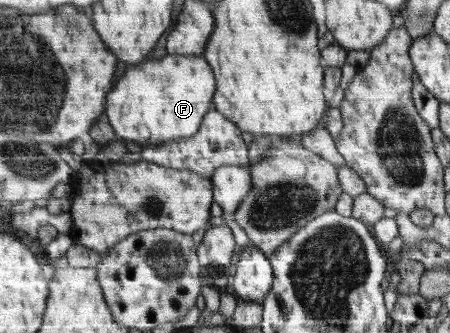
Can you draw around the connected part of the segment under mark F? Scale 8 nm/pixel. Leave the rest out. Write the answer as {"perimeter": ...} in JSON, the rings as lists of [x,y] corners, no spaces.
{"perimeter":[[[171,55],[162,59],[141,62],[125,72],[117,82],[115,90],[107,98],[106,116],[111,118],[111,125],[120,139],[135,140],[143,146],[160,145],[168,141],[180,140],[195,136],[199,132],[205,116],[214,108],[217,81],[209,61],[204,55]]]}

